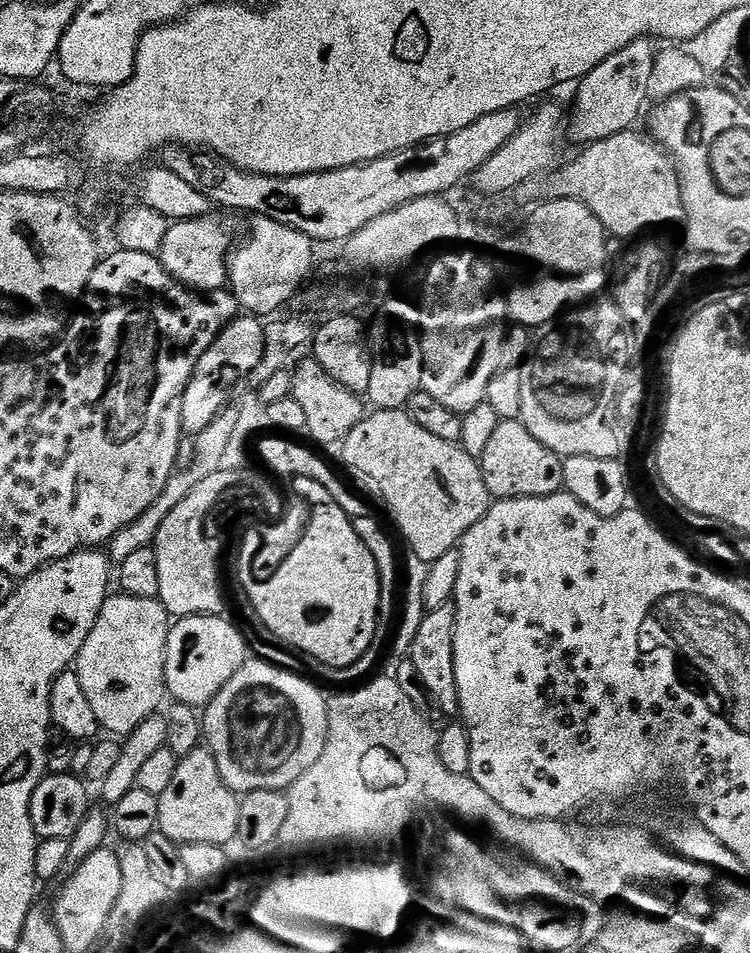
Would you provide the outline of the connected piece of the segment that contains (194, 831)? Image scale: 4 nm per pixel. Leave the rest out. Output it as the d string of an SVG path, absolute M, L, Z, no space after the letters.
M201 746L190 754L180 757L178 770L174 770L174 779L161 794L158 806L158 831L170 838L176 845L186 844L218 844L228 846L237 839L240 830L240 802L237 793L226 786L222 774L218 770L218 762L214 762L214 754L207 747Z

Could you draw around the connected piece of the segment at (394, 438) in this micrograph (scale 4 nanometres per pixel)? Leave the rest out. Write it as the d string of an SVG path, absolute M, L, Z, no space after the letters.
M382 408L369 411L364 420L358 422L358 426L350 430L350 434L346 434L338 451L346 476L348 471L347 479L361 493L367 494L377 505L380 503L388 511L393 524L391 527L400 531L401 538L421 560L421 565L433 564L438 558L442 558L442 554L453 551L460 539L468 533L470 526L474 526L474 522L481 520L489 510L490 497L482 478L479 459L466 454L466 450L459 444L442 442L442 438L434 438L434 434L422 430L422 426L414 422L407 410Z

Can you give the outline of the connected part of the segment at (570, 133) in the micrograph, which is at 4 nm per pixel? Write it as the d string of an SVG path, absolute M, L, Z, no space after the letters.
M645 38L643 40L635 40L634 42L630 42L630 46L622 46L622 50L618 50L618 54L610 54L610 58L606 58L599 64L598 66L594 66L594 70L590 70L590 74L586 74L583 80L579 81L575 85L576 88L576 101L572 104L572 112L570 108L570 115L566 120L566 136L569 141L572 140L576 143L576 146L583 146L586 144L593 144L594 142L598 142L602 138L610 138L610 134L618 134L619 132L627 132L629 129L633 127L632 124L636 119L640 116L640 111L644 108L644 103L649 103L650 97L648 91L650 90L650 74L654 71L654 58L656 57L656 53L658 51L657 45L651 39Z

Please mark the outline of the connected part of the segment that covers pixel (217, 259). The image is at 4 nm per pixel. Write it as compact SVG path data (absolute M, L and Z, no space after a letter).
M215 214L195 216L193 220L169 223L166 238L162 238L158 259L180 284L207 294L219 292L228 284L228 253L233 247L234 239L228 233L227 226Z

